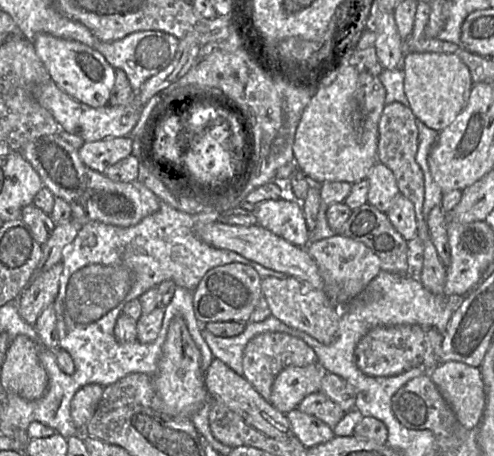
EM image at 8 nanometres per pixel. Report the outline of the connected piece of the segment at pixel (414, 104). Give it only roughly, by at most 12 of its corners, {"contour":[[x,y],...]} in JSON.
{"contour":[[407,52],[404,91],[415,117],[441,132],[473,82],[455,54]]}

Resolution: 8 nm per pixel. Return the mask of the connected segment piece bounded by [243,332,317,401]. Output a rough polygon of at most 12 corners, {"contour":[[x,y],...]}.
{"contour":[[263,332],[244,349],[243,376],[269,401],[289,366],[316,362],[302,339]]}

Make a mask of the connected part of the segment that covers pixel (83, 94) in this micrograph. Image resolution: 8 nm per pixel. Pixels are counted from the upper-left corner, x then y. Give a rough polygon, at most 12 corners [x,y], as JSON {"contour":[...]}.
{"contour":[[39,33],[33,46],[56,85],[109,104],[115,68],[96,49]]}

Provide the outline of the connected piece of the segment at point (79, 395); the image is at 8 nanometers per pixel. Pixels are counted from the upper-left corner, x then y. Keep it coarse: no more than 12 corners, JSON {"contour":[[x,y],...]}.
{"contour":[[91,383],[76,392],[70,413],[83,431],[102,398],[104,386]]}

